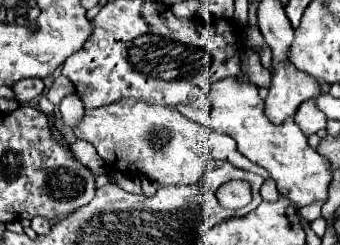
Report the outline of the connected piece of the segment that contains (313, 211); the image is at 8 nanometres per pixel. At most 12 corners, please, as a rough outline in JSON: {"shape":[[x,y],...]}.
{"shape":[[314,200],[312,204],[300,208],[308,222],[320,218],[322,202]]}

